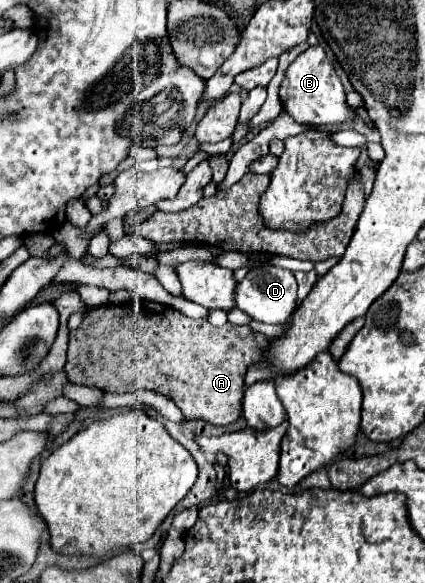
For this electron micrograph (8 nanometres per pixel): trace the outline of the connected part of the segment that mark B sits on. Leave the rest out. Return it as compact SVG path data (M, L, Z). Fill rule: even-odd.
M309 47L303 51L287 69L287 75L281 83L279 97L283 109L297 121L305 125L337 125L347 121L353 111L345 101L345 89L341 79L337 77L331 61L327 59L323 47Z

